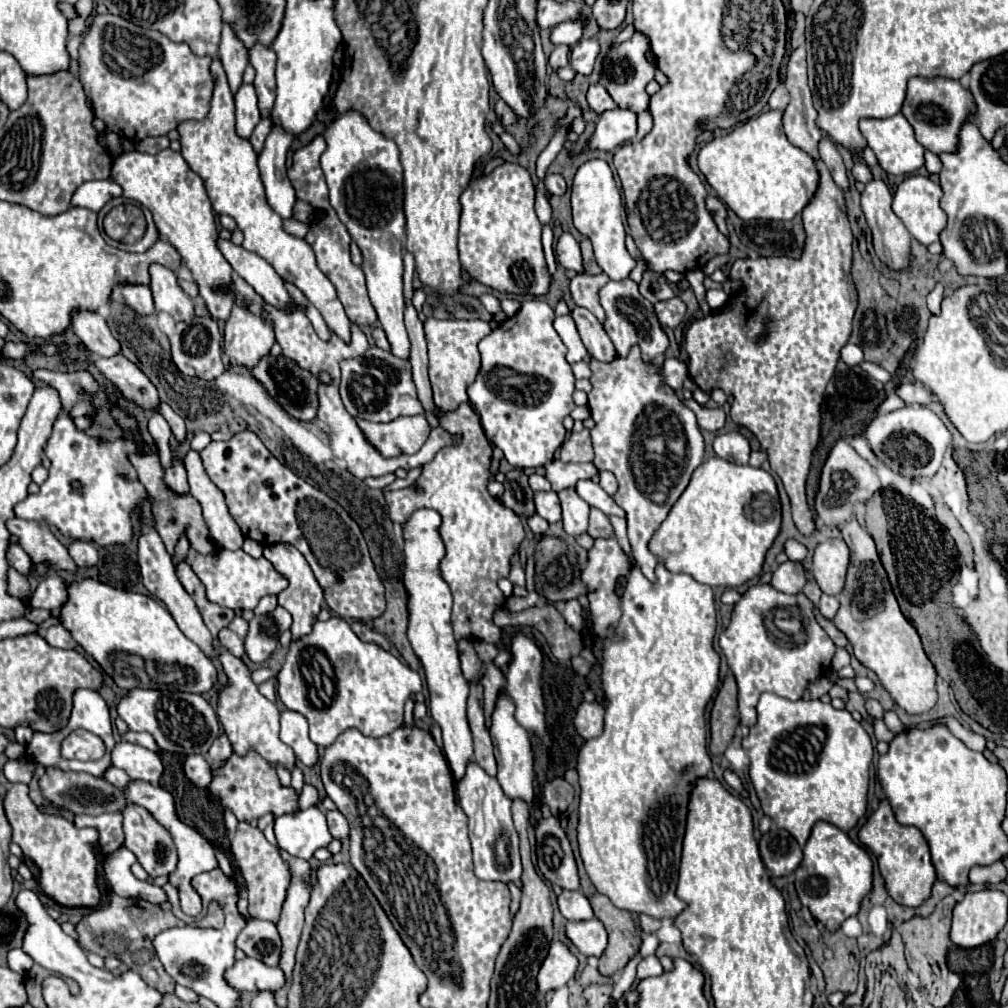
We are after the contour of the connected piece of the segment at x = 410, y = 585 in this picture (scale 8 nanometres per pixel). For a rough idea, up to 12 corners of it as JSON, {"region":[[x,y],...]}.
{"region":[[440,514],[404,524],[408,640],[452,778],[474,760]]}

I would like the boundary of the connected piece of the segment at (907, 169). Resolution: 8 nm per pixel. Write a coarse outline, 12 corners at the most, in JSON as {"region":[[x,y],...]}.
{"region":[[896,114],[866,118],[860,132],[894,176],[924,166],[924,146]]}

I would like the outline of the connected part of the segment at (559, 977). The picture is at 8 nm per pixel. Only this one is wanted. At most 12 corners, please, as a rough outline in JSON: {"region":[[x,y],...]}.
{"region":[[552,942],[538,972],[538,990],[566,986],[576,976],[578,958]]}

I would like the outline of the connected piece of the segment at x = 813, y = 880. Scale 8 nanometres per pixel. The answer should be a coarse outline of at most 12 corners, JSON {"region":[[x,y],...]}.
{"region":[[814,826],[794,874],[828,932],[872,890],[868,852]]}

